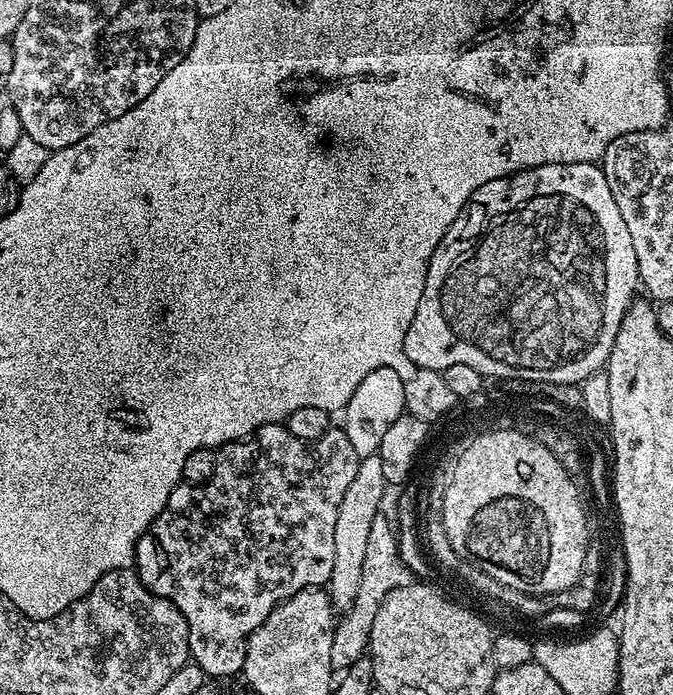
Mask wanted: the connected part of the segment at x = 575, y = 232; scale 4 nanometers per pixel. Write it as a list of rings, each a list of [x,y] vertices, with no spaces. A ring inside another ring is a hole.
[[[595,163],[539,164],[533,168],[527,168],[521,172],[516,172],[513,176],[503,176],[497,180],[486,182],[482,186],[478,186],[478,190],[474,190],[474,194],[468,199],[468,205],[460,211],[458,218],[450,226],[450,230],[446,230],[442,242],[438,242],[438,246],[430,258],[430,266],[426,274],[426,286],[422,290],[422,302],[418,302],[418,310],[410,322],[410,330],[406,330],[404,349],[410,358],[410,362],[414,362],[417,368],[429,368],[435,372],[444,373],[446,366],[454,366],[457,364],[458,366],[474,366],[474,370],[481,372],[485,378],[495,378],[497,381],[509,380],[510,378],[520,377],[523,374],[550,374],[556,380],[561,380],[564,384],[581,385],[586,377],[601,371],[601,369],[607,365],[608,355],[612,353],[612,349],[616,347],[618,326],[622,322],[622,318],[629,304],[632,303],[634,297],[637,295],[639,284],[640,271],[638,270],[636,255],[634,254],[634,242],[630,242],[630,230],[626,230],[626,222],[622,218],[622,213],[618,210],[618,202],[614,202],[614,194],[610,194],[610,182],[606,182],[606,174],[604,173],[603,167],[597,166]]]

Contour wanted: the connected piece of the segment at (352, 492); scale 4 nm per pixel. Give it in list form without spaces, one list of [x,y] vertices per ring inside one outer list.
[[[380,455],[363,457],[358,466],[358,474],[354,474],[354,482],[350,482],[346,489],[346,498],[342,498],[342,506],[338,506],[338,523],[334,526],[334,570],[330,570],[326,591],[332,597],[332,606],[337,613],[347,612],[354,598],[358,598],[370,526],[374,518],[381,515],[380,503],[384,500],[384,488],[386,481],[382,474]]]

